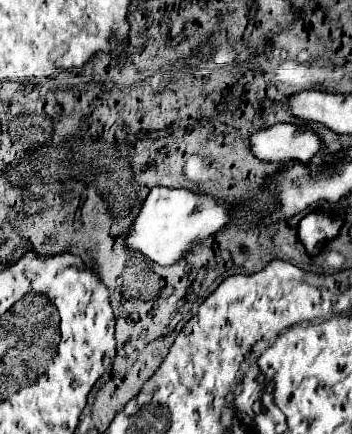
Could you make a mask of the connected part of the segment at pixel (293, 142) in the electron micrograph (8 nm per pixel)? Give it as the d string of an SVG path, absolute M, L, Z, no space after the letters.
M274 124L250 134L250 150L266 162L288 162L294 158L310 162L320 148L320 136L308 126Z

